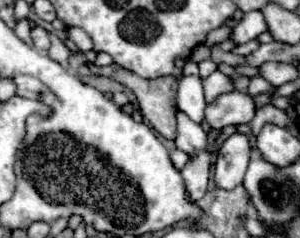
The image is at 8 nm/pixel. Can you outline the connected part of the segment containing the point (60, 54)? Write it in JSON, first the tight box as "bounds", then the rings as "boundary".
{"bounds":[47,35,73,69],"boundary":[[[51,35],[51,49],[47,51],[47,55],[53,61],[57,61],[59,65],[63,65],[65,69],[69,69],[69,57],[73,55],[73,51],[69,47],[65,47],[65,43],[57,35]]]}

